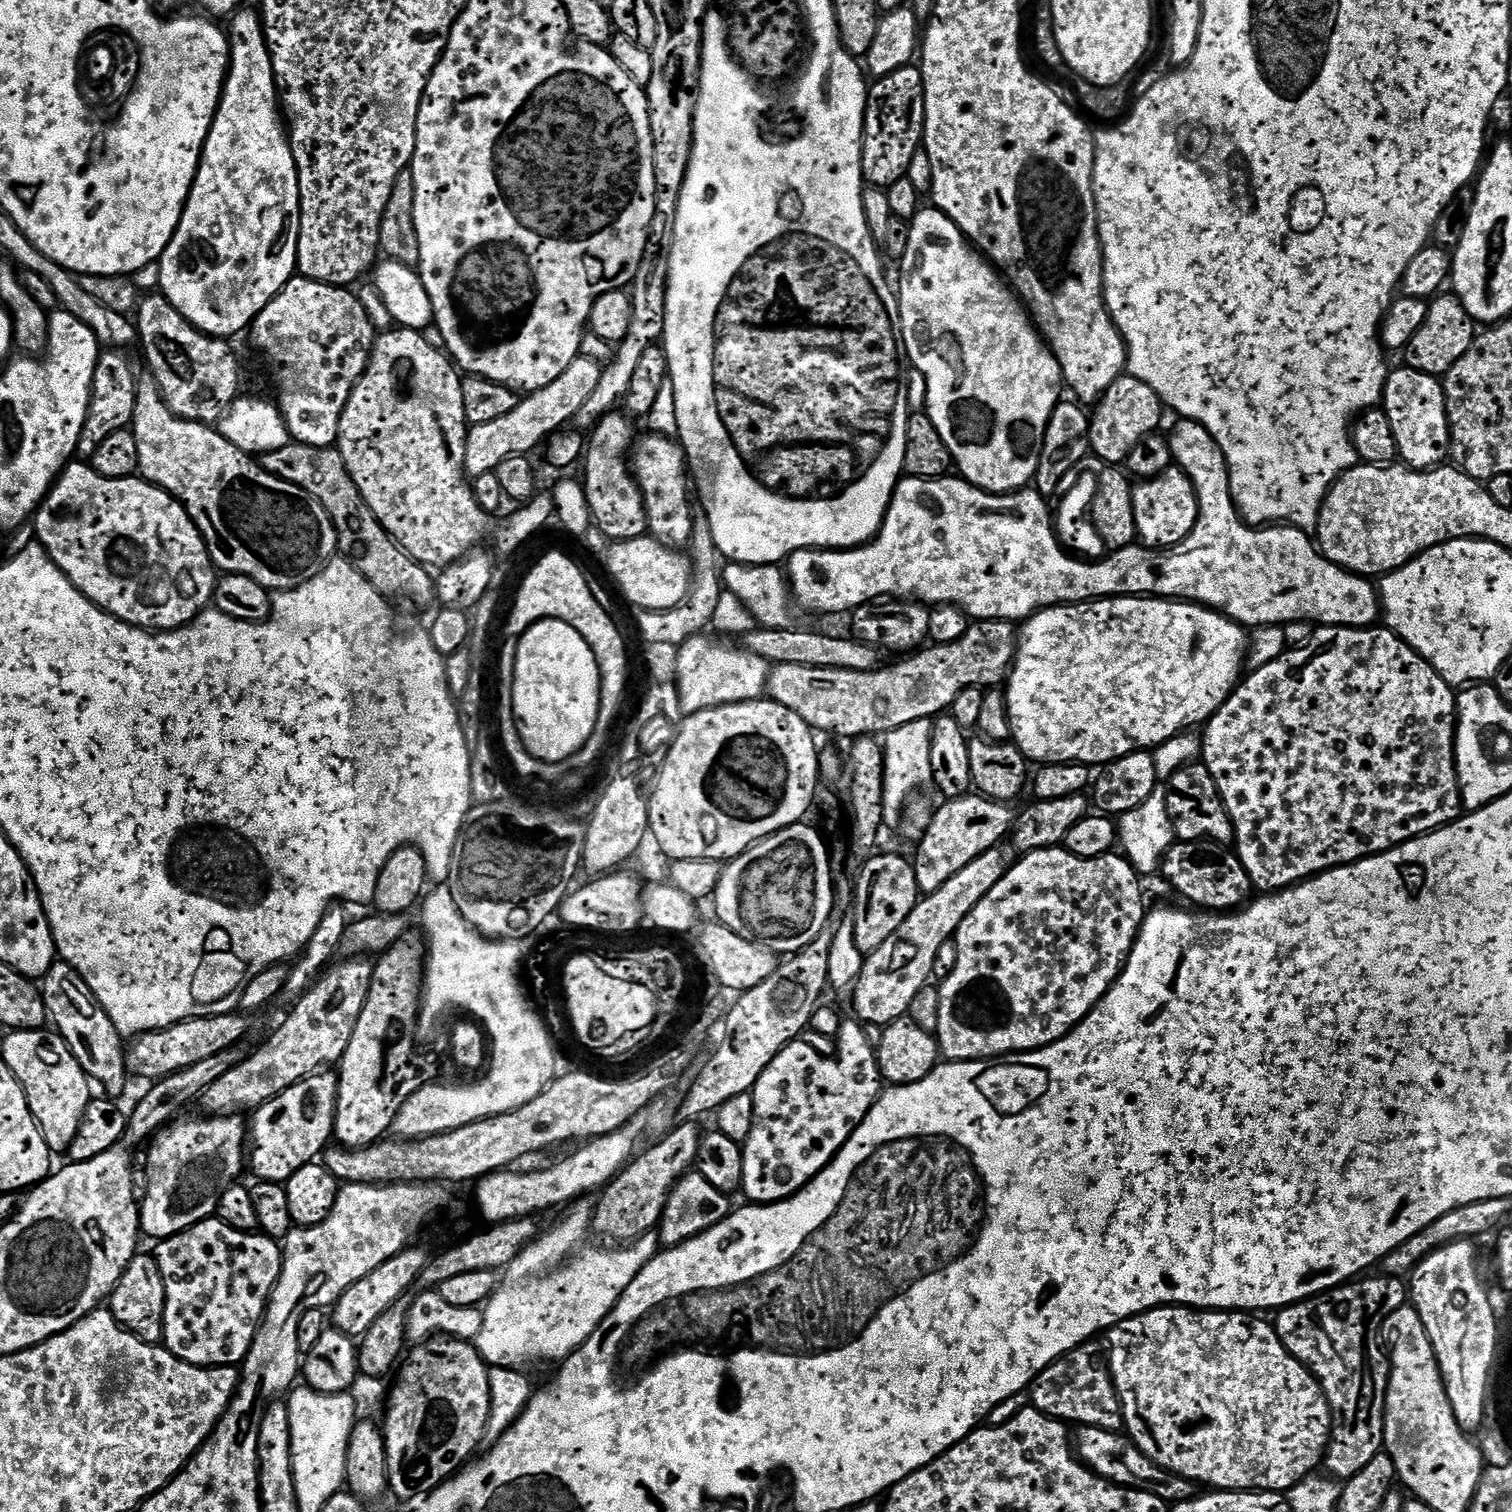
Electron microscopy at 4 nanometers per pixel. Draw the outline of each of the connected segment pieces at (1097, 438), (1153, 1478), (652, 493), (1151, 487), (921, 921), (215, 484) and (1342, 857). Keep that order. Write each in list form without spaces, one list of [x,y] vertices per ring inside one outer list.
[[[1127,374],[1117,378],[1110,390],[1096,401],[1090,412],[1090,427],[1088,443],[1094,456],[1104,460],[1105,465],[1120,466],[1127,461],[1130,450],[1142,442],[1142,438],[1153,435],[1160,424],[1160,419],[1166,415],[1166,409],[1153,387],[1146,386],[1138,378]]]
[[[1077,1427],[1074,1432],[1074,1451],[1094,1475],[1123,1488],[1137,1488],[1154,1494],[1170,1506],[1181,1504],[1184,1500],[1191,1500],[1197,1495],[1197,1485],[1186,1478],[1170,1474],[1162,1470],[1162,1466],[1150,1462],[1150,1458],[1146,1458],[1146,1454],[1142,1454],[1142,1450],[1138,1450],[1136,1443],[1123,1431],[1111,1432],[1101,1428]]]
[[[641,435],[634,445],[632,465],[636,481],[644,495],[648,532],[663,544],[684,546],[680,544],[686,543],[696,528],[696,520],[692,517],[694,496],[690,491],[690,469],[684,447],[673,437],[671,440],[668,436]]]
[[[1167,468],[1152,480],[1141,480],[1133,487],[1134,522],[1139,543],[1153,550],[1167,550],[1181,544],[1190,535],[1198,518],[1198,494],[1194,482],[1182,469]]]
[[[997,846],[986,850],[966,870],[958,870],[946,886],[937,892],[929,892],[914,906],[910,918],[878,946],[878,950],[867,953],[862,974],[850,993],[852,1008],[860,1020],[868,1024],[887,1026],[896,1020],[903,1020],[909,1015],[908,1007],[920,996],[920,991],[933,979],[934,962],[938,958],[938,950],[946,946],[955,937],[958,926],[994,890],[994,886],[1004,877],[1010,867],[1010,859]]]
[[[141,375],[136,381],[134,418],[130,425],[134,438],[138,438],[139,475],[180,501],[202,534],[213,565],[221,573],[246,574],[246,578],[254,578],[254,582],[273,593],[310,582],[338,552],[336,531],[322,502],[302,490],[302,486],[270,474],[253,453],[238,450],[238,446],[213,425],[182,420],[174,415],[160,393],[155,375],[147,375]]]
[[[1320,626],[1315,631],[1301,648],[1285,650],[1274,662],[1249,671],[1202,732],[1202,763],[1208,767],[1208,773],[1214,778],[1216,789],[1219,790],[1222,802],[1232,819],[1232,829],[1236,832],[1234,851],[1240,857],[1242,866],[1246,866],[1246,874],[1250,874],[1253,889],[1264,894],[1282,892],[1301,884],[1303,880],[1320,876],[1331,868],[1356,864],[1368,856],[1389,852],[1399,844],[1405,844],[1407,840],[1451,824],[1462,815],[1460,783],[1456,773],[1457,693],[1452,685],[1442,679],[1438,670],[1434,670],[1434,666],[1426,662],[1426,658],[1416,653],[1402,638],[1388,631],[1387,627]]]

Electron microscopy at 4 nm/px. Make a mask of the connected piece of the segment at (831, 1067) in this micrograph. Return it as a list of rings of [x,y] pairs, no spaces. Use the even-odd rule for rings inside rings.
[[[793,1042],[785,1046],[784,1049],[775,1057],[773,1061],[770,1062],[770,1066],[766,1066],[766,1070],[762,1070],[762,1078],[758,1078],[758,1082],[754,1087],[752,1087],[752,1097],[754,1098],[754,1130],[750,1130],[750,1138],[746,1138],[746,1142],[742,1145],[744,1150],[744,1157],[742,1158],[742,1196],[745,1196],[745,1201],[754,1203],[754,1204],[777,1204],[783,1200],[789,1200],[794,1194],[798,1194],[802,1189],[812,1180],[816,1175],[821,1172],[827,1166],[830,1161],[836,1157],[836,1155],[842,1150],[842,1146],[846,1146],[846,1142],[854,1134],[854,1130],[857,1128],[860,1123],[866,1118],[866,1114],[874,1106],[876,1099],[880,1097],[882,1091],[882,1077],[880,1074],[880,1063],[876,1061],[876,1050],[875,1047],[870,1043],[868,1044],[856,1044],[851,1048],[850,1045],[844,1044],[840,1048],[840,1053],[837,1054],[836,1060],[831,1060],[828,1056],[823,1056],[816,1048],[811,1048],[808,1044],[800,1044],[801,1042]]]

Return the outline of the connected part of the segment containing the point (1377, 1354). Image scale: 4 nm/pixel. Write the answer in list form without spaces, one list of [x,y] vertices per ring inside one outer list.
[[[1377,1274],[1373,1280],[1360,1278],[1349,1282],[1319,1298],[1292,1304],[1275,1313],[1274,1327],[1282,1346],[1298,1362],[1308,1367],[1324,1391],[1324,1397],[1332,1411],[1332,1439],[1328,1441],[1328,1451],[1322,1461],[1329,1477],[1343,1482],[1354,1478],[1372,1459],[1381,1455],[1384,1448],[1384,1407],[1388,1393],[1390,1356],[1382,1343],[1382,1333],[1386,1318],[1394,1310],[1405,1307],[1410,1292],[1403,1279]]]

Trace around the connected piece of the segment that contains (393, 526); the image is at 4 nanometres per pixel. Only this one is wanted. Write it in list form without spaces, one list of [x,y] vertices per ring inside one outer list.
[[[399,326],[381,331],[377,335],[368,368],[354,386],[354,390],[350,394],[350,402],[346,402],[346,410],[342,414],[342,422],[340,423],[338,450],[346,462],[346,470],[350,470],[350,478],[354,478],[354,486],[358,486],[362,498],[366,498],[366,506],[370,506],[370,510],[374,510],[374,518],[378,518],[378,522],[382,522],[382,526],[392,536],[393,541],[401,548],[405,548],[419,564],[432,570],[443,570],[449,564],[463,560],[470,552],[483,545],[480,543],[483,542],[484,535],[488,532],[490,516],[489,513],[482,510],[482,506],[476,500],[476,495],[472,492],[469,477],[464,474],[466,438],[470,425],[466,418],[466,406],[462,406],[461,373],[455,363],[439,347],[436,349],[426,337],[424,332],[415,332]]]

